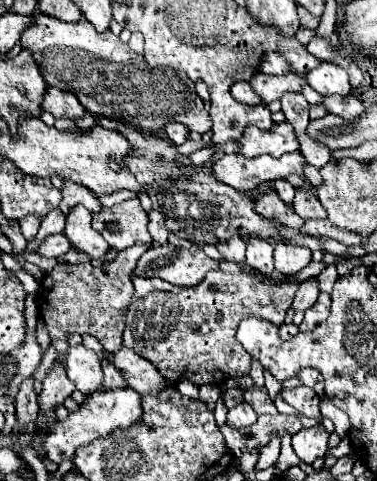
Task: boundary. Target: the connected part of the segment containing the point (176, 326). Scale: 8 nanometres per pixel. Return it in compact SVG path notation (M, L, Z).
M209 271L205 281L195 287L177 287L163 279L143 279L135 275L131 275L131 281L135 295L127 311L123 345L157 365L163 377L175 383L189 379L197 387L205 383L221 385L237 375L247 375L253 357L249 357L235 339L237 325L245 317L259 317L281 325L299 285L297 281L273 285L249 273L225 275L223 271Z

